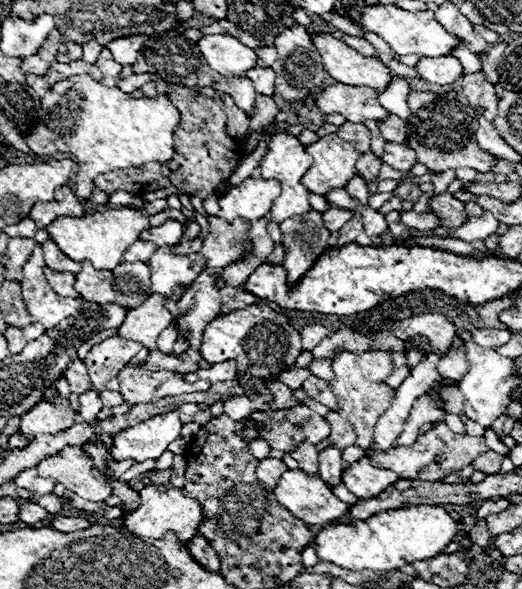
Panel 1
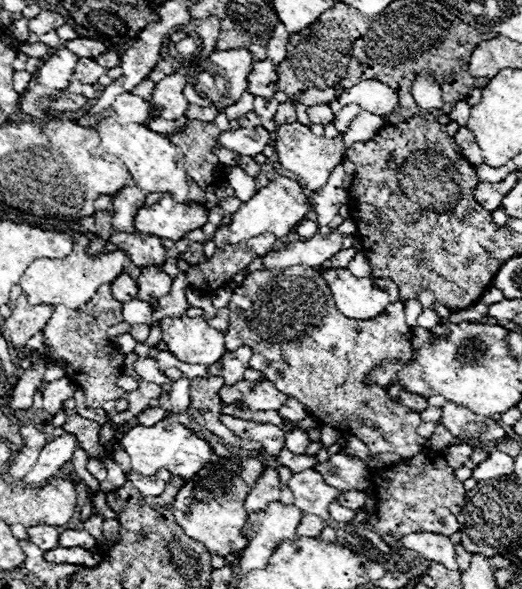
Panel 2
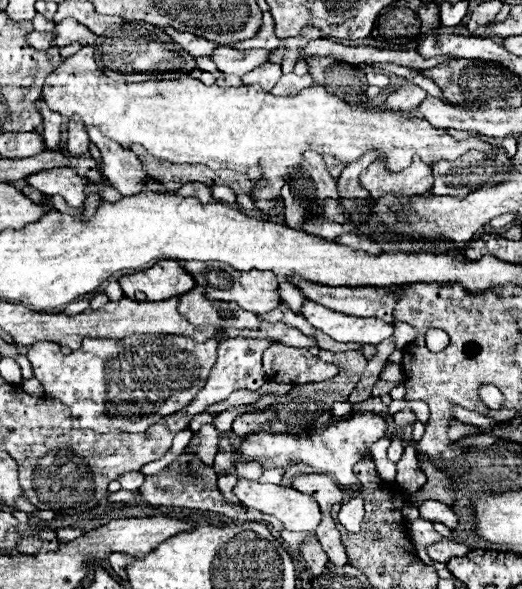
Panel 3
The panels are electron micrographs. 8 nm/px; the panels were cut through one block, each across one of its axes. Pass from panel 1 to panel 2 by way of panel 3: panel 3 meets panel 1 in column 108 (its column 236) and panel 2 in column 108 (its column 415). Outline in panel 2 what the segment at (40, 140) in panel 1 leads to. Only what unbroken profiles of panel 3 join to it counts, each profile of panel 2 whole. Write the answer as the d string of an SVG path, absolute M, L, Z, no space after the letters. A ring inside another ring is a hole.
M102 118L96 124L96 132L100 136L100 146L92 150L92 156L122 162L130 170L136 186L146 194L168 192L178 202L186 202L188 184L186 184L186 170L184 170L184 154L180 152L178 146L170 142L166 134L152 132L146 126L120 124L116 122L116 118Z

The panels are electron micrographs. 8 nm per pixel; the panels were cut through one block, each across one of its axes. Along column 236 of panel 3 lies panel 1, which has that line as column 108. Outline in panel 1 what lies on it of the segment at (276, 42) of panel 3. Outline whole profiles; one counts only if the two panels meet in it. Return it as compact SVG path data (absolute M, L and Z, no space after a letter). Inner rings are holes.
M128 36L128 38L120 38L116 42L106 44L106 48L112 52L112 56L122 66L126 66L126 64L134 64L138 60L138 54L146 40L148 40L148 36Z

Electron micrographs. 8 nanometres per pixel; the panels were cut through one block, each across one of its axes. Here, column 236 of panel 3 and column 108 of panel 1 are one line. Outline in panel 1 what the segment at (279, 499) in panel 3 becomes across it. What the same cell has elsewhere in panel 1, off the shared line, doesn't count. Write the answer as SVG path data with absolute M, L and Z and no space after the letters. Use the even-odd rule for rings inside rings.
M68 446L60 454L40 462L36 470L90 502L104 502L112 494L106 478L92 468L92 458L74 446Z

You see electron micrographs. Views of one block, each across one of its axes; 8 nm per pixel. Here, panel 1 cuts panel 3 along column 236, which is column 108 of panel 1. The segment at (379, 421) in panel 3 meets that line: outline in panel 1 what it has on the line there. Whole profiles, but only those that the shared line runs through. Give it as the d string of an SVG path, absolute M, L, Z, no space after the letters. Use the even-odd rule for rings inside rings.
M174 412L154 416L152 420L140 422L138 426L130 426L120 430L112 438L112 446L108 448L114 462L120 460L156 460L160 454L166 452L168 444L180 436L182 422Z

